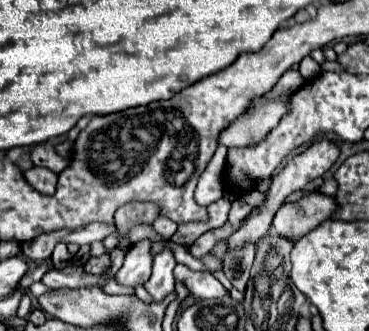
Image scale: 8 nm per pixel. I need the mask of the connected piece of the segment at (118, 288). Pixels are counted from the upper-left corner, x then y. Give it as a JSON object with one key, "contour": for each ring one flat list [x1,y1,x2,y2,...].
{"contour":[[116,277,114,279,106,279,106,283,102,283,100,289,106,291,106,293,110,293,110,295,132,295,134,293,134,289,126,287,126,285,118,285]]}

